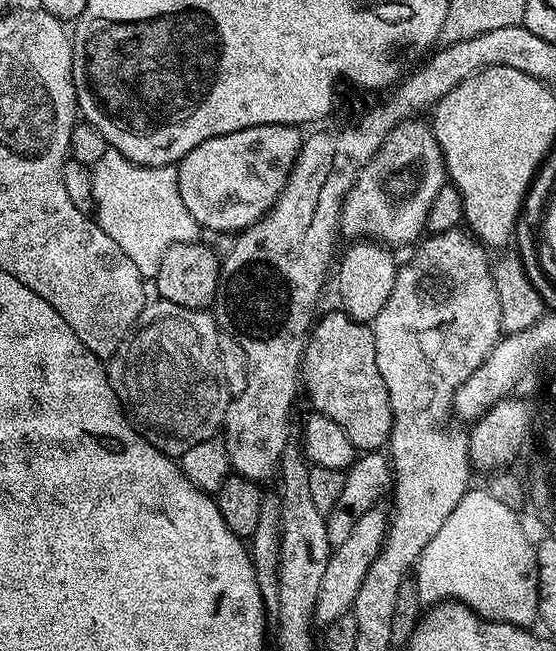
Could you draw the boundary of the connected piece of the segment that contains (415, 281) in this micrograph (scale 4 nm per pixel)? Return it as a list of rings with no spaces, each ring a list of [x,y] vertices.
[[[453,226],[445,232],[433,232],[419,241],[416,253],[408,261],[399,265],[390,298],[382,306],[382,314],[371,321],[374,350],[378,358],[378,374],[386,382],[390,398],[393,429],[417,428],[424,438],[435,434],[440,420],[450,416],[453,396],[482,366],[485,358],[497,347],[501,335],[496,333],[496,299],[491,281],[484,272],[484,260],[480,249],[484,246],[471,231],[463,232],[463,227]]]

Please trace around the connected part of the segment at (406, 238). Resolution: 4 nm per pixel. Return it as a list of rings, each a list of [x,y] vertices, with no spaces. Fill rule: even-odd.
[[[409,119],[385,140],[384,145],[372,155],[372,159],[363,165],[364,168],[355,173],[352,187],[344,195],[340,206],[340,222],[338,232],[341,237],[349,236],[352,242],[379,242],[384,246],[392,244],[408,244],[419,241],[428,227],[428,215],[438,198],[438,194],[446,187],[446,169],[444,155],[432,133],[431,123]]]

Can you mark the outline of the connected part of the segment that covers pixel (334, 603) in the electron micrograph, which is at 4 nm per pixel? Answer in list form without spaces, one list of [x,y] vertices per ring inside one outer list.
[[[374,506],[369,512],[362,514],[362,518],[358,518],[354,530],[350,530],[346,541],[333,551],[328,560],[326,573],[323,575],[318,602],[315,603],[315,621],[319,625],[330,625],[337,618],[347,615],[355,603],[357,592],[361,588],[370,566],[375,562],[377,554],[383,551],[389,525],[389,517],[387,515],[384,517],[379,512],[379,507]]]

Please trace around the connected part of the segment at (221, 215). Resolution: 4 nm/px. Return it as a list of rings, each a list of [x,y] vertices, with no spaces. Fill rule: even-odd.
[[[263,124],[262,126],[250,126],[246,130],[238,130],[237,132],[210,138],[198,146],[194,146],[194,150],[190,150],[190,154],[186,154],[178,161],[178,190],[181,191],[182,201],[185,203],[186,209],[189,210],[199,227],[204,230],[209,228],[212,232],[232,232],[231,234],[236,234],[245,228],[249,228],[251,224],[257,223],[268,209],[275,204],[276,199],[279,198],[284,187],[288,184],[288,175],[291,174],[292,168],[295,166],[296,160],[302,151],[302,145],[300,145],[300,132],[301,129],[299,127],[290,124]]]

